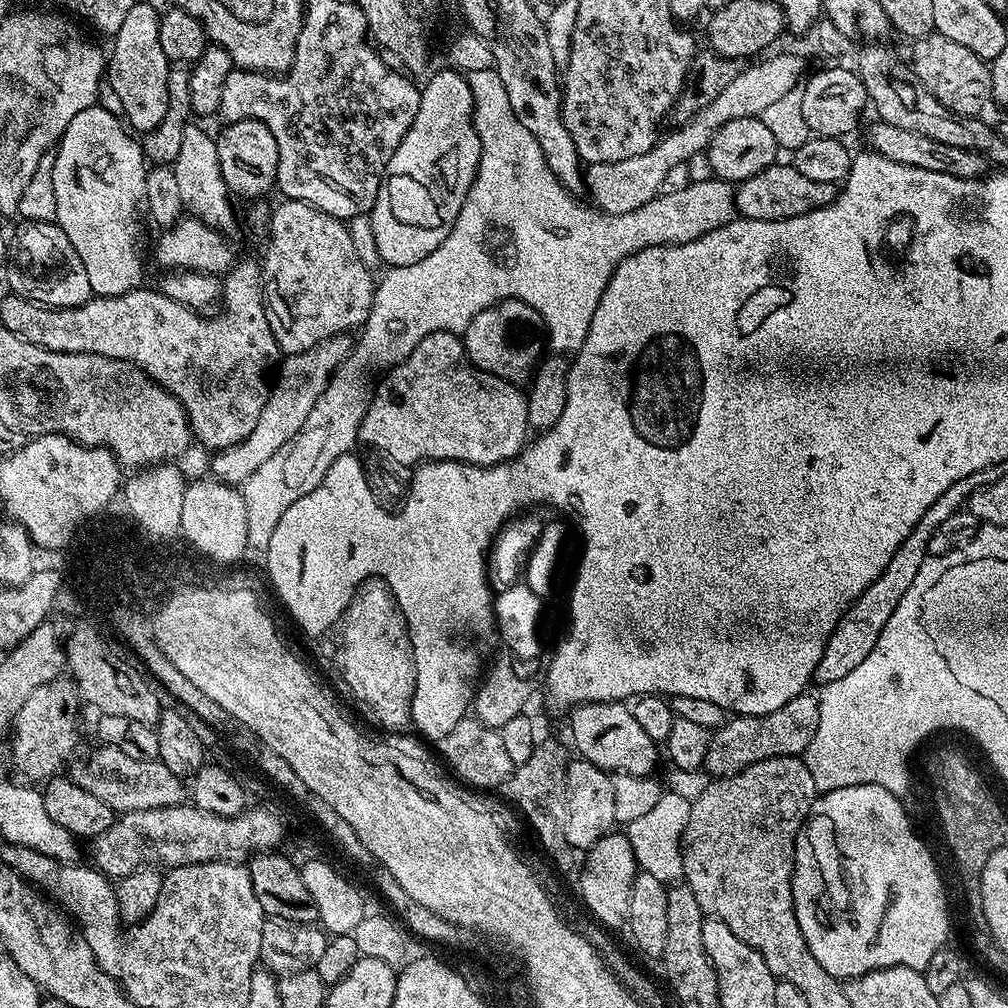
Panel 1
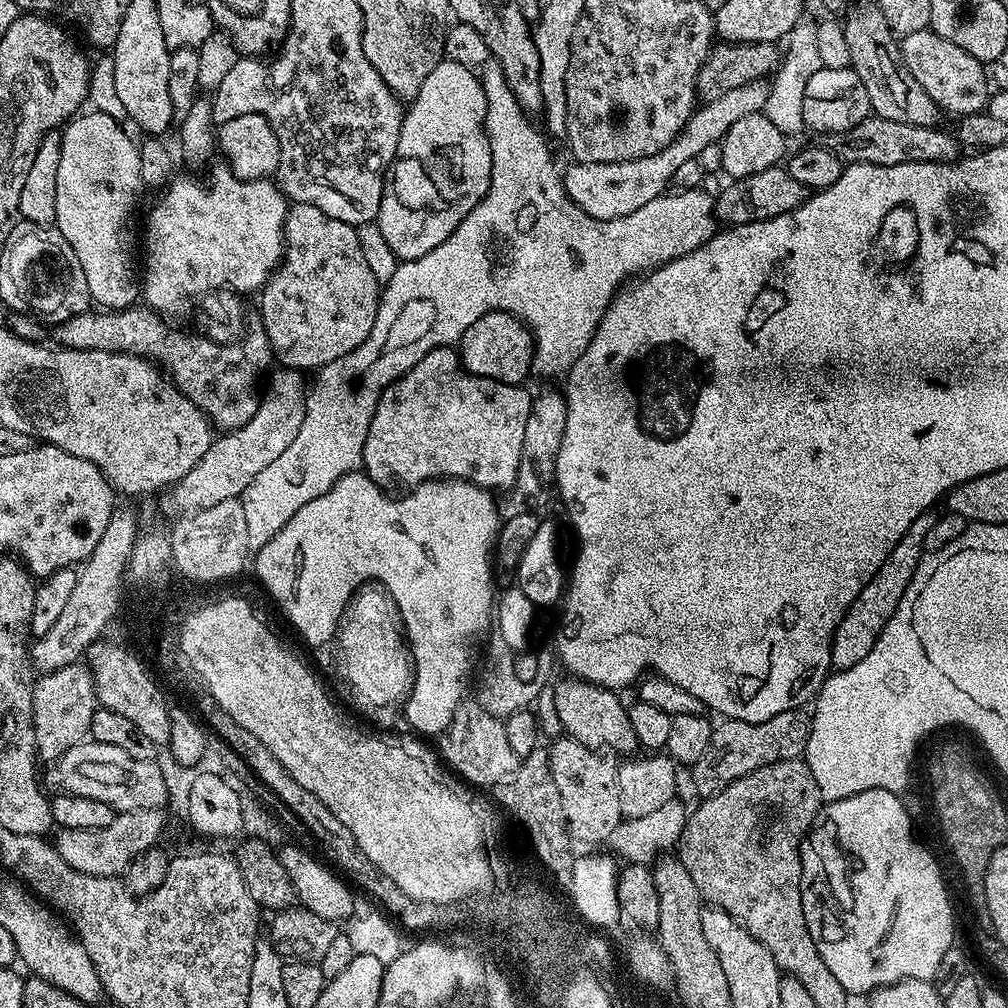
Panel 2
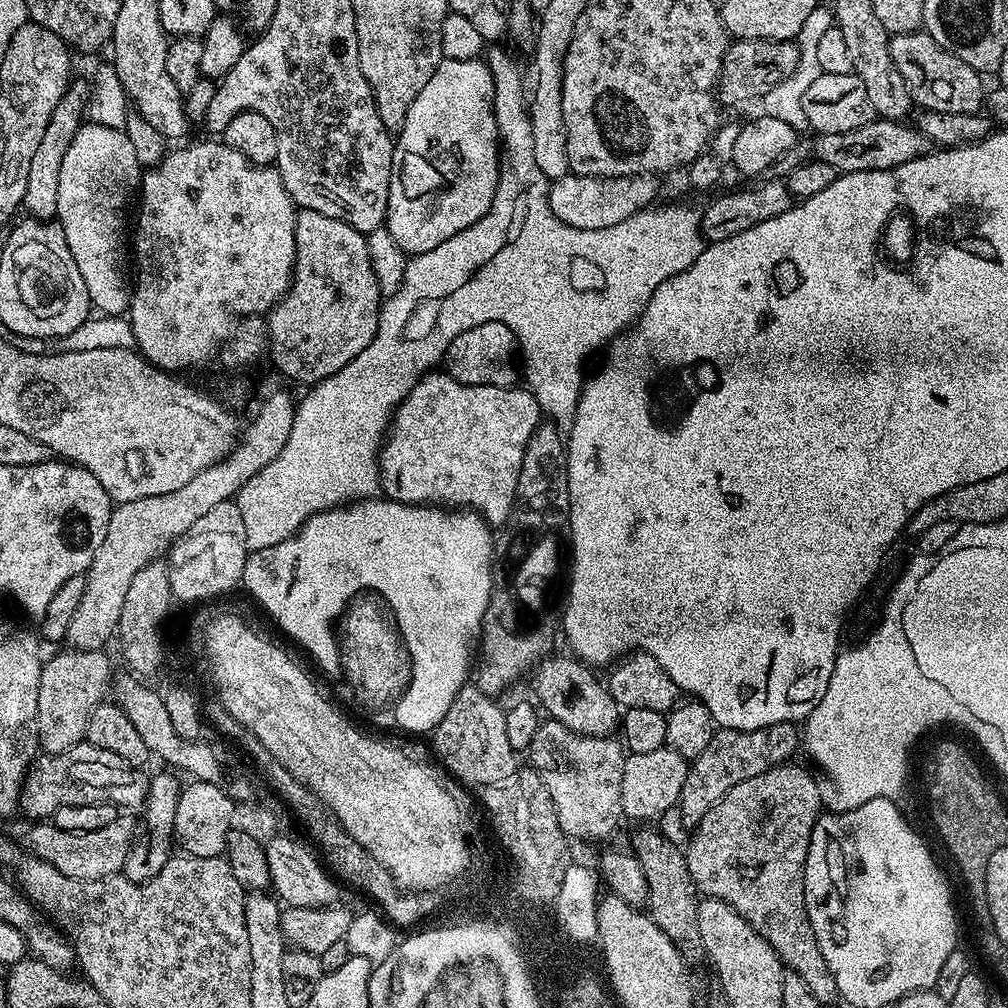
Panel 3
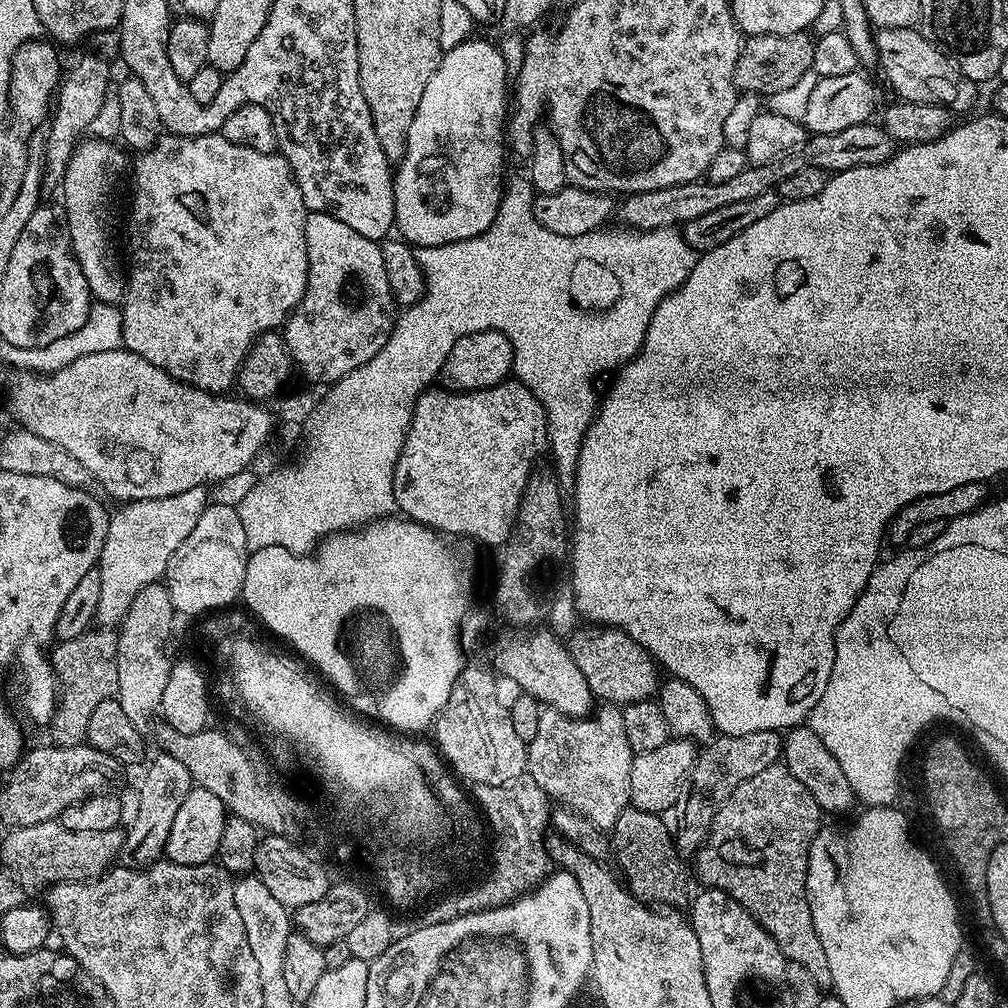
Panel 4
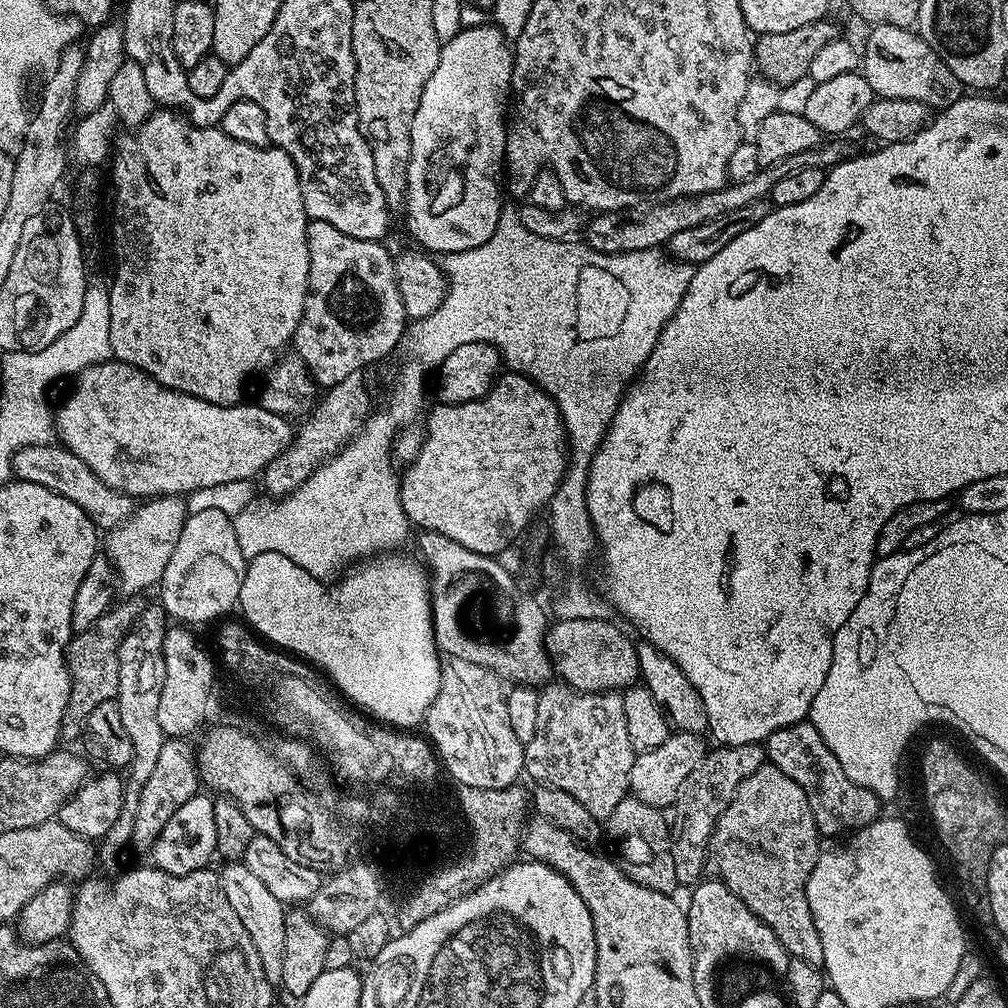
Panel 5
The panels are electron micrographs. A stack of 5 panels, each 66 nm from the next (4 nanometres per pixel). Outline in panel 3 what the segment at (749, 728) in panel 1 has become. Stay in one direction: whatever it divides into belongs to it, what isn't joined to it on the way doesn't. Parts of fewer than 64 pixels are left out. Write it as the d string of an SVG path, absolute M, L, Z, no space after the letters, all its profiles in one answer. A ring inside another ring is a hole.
M795 723L775 724L774 726L766 726L758 730L746 730L745 732L720 728L714 734L714 738L710 738L710 746L706 746L706 750L702 750L702 754L698 754L698 758L689 763L686 782L682 786L682 794L678 805L678 813L680 812L681 818L688 823L688 826L700 824L704 815L734 786L738 786L738 782L746 782L746 778L754 778L758 774L770 770L775 764L791 761L795 757L792 755L795 754L796 747L799 744L801 747L802 744L801 729L799 732L796 728L799 727Z

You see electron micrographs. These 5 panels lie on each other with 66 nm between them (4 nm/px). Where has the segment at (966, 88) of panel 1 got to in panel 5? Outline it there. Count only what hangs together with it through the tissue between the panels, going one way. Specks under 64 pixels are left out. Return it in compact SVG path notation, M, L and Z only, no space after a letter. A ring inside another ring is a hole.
M877 24L869 32L872 33L869 34L868 41L862 44L862 75L866 78L866 82L870 82L872 91L877 97L910 98L913 102L922 102L930 110L939 110L949 108L965 95L964 84L958 82L958 78L954 78L950 66L946 66L941 56L912 28Z

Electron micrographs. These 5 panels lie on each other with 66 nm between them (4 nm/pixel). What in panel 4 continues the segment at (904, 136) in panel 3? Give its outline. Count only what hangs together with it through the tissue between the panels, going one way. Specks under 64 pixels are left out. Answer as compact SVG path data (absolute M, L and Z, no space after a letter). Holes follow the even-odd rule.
M876 122L850 126L846 130L838 130L838 134L812 134L806 142L802 142L802 146L798 146L798 150L790 150L790 154L782 154L782 158L774 158L774 162L745 166L742 174L729 178L727 182L710 182L707 178L701 178L689 184L625 195L624 202L615 209L614 216L624 223L621 225L625 229L638 232L683 226L691 220L702 218L702 214L711 214L714 210L721 209L722 206L746 202L750 198L758 198L758 194L763 192L779 189L780 183L797 170L815 166L818 170L835 174L855 168L878 166L890 159L897 148L896 141Z

